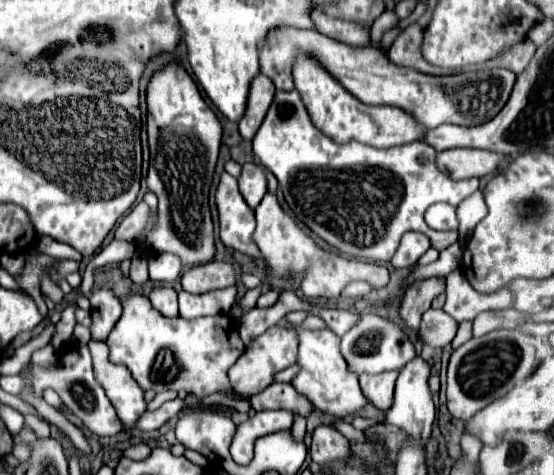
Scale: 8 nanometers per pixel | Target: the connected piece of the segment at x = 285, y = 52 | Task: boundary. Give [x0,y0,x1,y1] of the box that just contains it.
[258,27,516,127]

